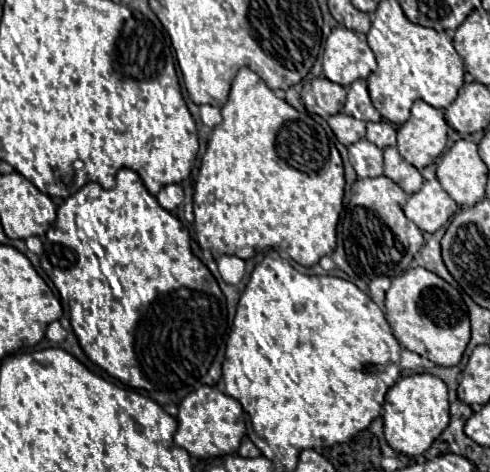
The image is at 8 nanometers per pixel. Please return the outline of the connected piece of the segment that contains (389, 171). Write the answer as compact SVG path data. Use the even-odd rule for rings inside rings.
M385 148L383 158L385 158L385 176L391 178L397 186L401 186L405 194L415 194L421 188L423 176L419 174L417 168L413 168L409 162L403 160L397 148Z

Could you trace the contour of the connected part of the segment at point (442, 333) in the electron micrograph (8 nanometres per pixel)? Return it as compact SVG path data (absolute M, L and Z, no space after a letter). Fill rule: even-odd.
M411 268L391 280L385 298L387 322L399 340L411 352L435 362L437 366L457 366L471 338L469 310L461 294L437 274L425 268Z

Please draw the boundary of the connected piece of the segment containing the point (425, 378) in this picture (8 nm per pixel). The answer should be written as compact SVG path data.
M413 374L399 378L399 382L385 396L383 428L389 446L407 456L423 454L449 424L449 400L447 386L441 378L431 374Z

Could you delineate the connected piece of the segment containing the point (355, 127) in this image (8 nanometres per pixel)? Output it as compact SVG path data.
M335 114L327 118L327 124L331 126L333 134L337 136L337 140L343 146L351 146L353 142L365 138L365 122L363 120L355 120L347 114Z

